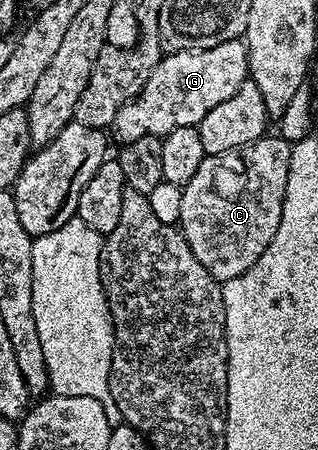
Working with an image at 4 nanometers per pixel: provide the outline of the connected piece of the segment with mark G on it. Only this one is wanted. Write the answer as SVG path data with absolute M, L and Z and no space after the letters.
M241 40L225 41L216 47L207 49L185 49L179 53L167 52L152 75L147 79L144 87L138 92L133 101L129 101L116 115L112 126L112 133L119 137L122 143L133 142L144 136L159 139L166 134L176 131L176 127L198 126L212 111L212 107L219 106L226 99L232 99L236 91L248 80L250 72L250 59L246 56L246 47Z

